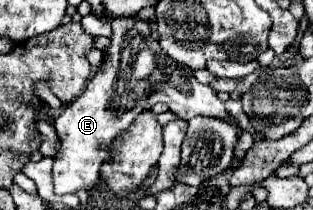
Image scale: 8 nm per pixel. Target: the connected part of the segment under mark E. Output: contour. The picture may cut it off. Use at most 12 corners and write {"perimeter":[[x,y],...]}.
{"perimeter":[[138,16],[110,24],[86,90],[54,120],[56,194],[96,186],[114,136],[166,102],[238,126]]}

